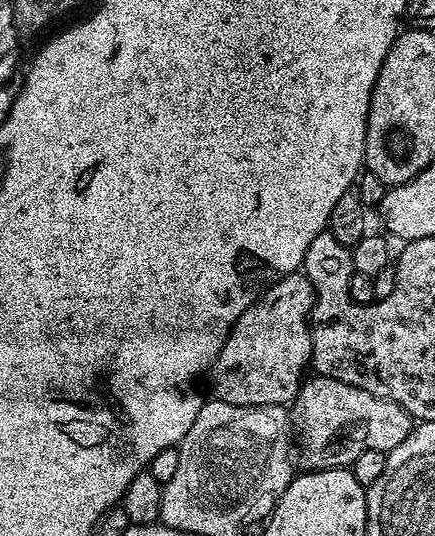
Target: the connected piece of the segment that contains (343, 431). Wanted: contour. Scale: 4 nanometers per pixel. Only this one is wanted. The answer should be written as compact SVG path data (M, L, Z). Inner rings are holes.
M317 375L307 376L299 385L298 395L292 402L292 417L293 420L294 417L298 420L298 425L302 428L302 437L306 440L302 445L302 457L310 464L307 466L311 470L353 466L354 461L364 455L364 451L389 453L390 450L400 447L404 439L408 439L410 430L416 424L414 418L408 415L408 411L400 407L400 403L377 397L368 391L360 391L360 387L352 387L340 379Z

